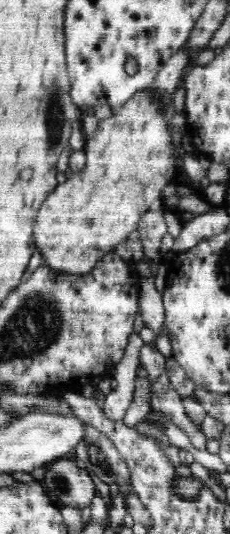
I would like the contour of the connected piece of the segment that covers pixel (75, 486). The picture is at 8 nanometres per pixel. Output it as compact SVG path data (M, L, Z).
M60 457L50 462L45 472L45 483L63 502L63 506L74 509L91 507L96 496L93 477L83 468L78 467L74 457Z

